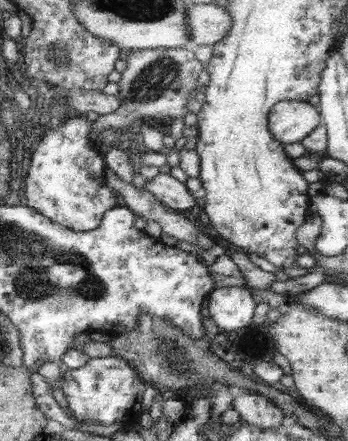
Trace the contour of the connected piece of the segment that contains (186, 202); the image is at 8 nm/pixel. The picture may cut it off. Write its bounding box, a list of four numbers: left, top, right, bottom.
[144,172,199,212]

